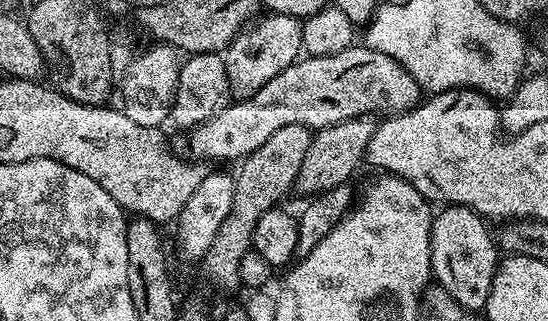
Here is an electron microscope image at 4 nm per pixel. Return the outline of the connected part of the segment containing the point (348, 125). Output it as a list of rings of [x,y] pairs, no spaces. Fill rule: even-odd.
[[[368,115],[345,119],[336,125],[314,130],[309,152],[305,154],[305,163],[301,163],[301,171],[295,180],[295,189],[306,195],[314,195],[348,184],[352,180],[350,177],[358,171],[359,164],[364,164],[369,139],[373,139],[376,124],[376,118]]]

